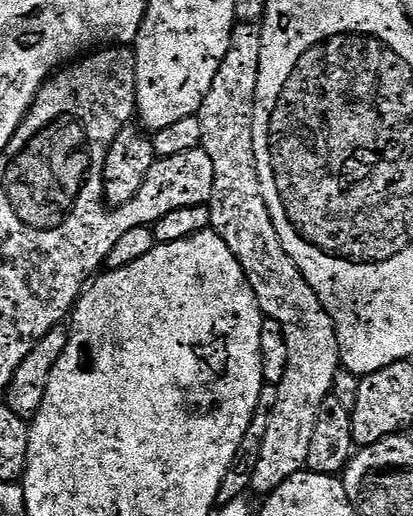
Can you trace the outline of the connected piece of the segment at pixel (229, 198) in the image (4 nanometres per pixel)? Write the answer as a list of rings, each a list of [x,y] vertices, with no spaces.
[[[237,23],[232,29],[230,50],[226,50],[226,58],[222,58],[218,74],[214,74],[214,82],[202,102],[198,119],[202,137],[203,151],[207,152],[212,163],[212,172],[216,181],[212,183],[212,198],[210,201],[210,228],[217,232],[226,242],[226,246],[240,263],[252,293],[256,296],[256,305],[265,317],[268,316],[273,325],[279,326],[284,333],[284,342],[288,347],[288,365],[284,376],[280,379],[276,396],[276,405],[271,405],[268,413],[266,434],[262,438],[260,456],[256,465],[250,469],[250,488],[267,498],[272,492],[282,486],[290,477],[305,471],[310,454],[310,438],[314,434],[316,420],[322,414],[320,403],[328,396],[332,383],[336,380],[336,371],[340,372],[339,340],[337,330],[332,326],[327,328],[308,328],[308,323],[321,311],[321,305],[315,298],[310,298],[309,289],[296,268],[286,266],[280,268],[282,253],[279,240],[271,224],[271,218],[264,205],[262,190],[256,173],[256,159],[252,149],[252,105],[256,98],[256,79],[260,65],[260,30],[255,23]]]

